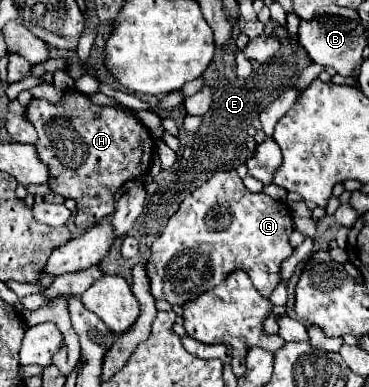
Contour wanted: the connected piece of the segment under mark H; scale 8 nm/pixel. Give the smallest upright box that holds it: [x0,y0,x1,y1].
[27,90,155,228]

